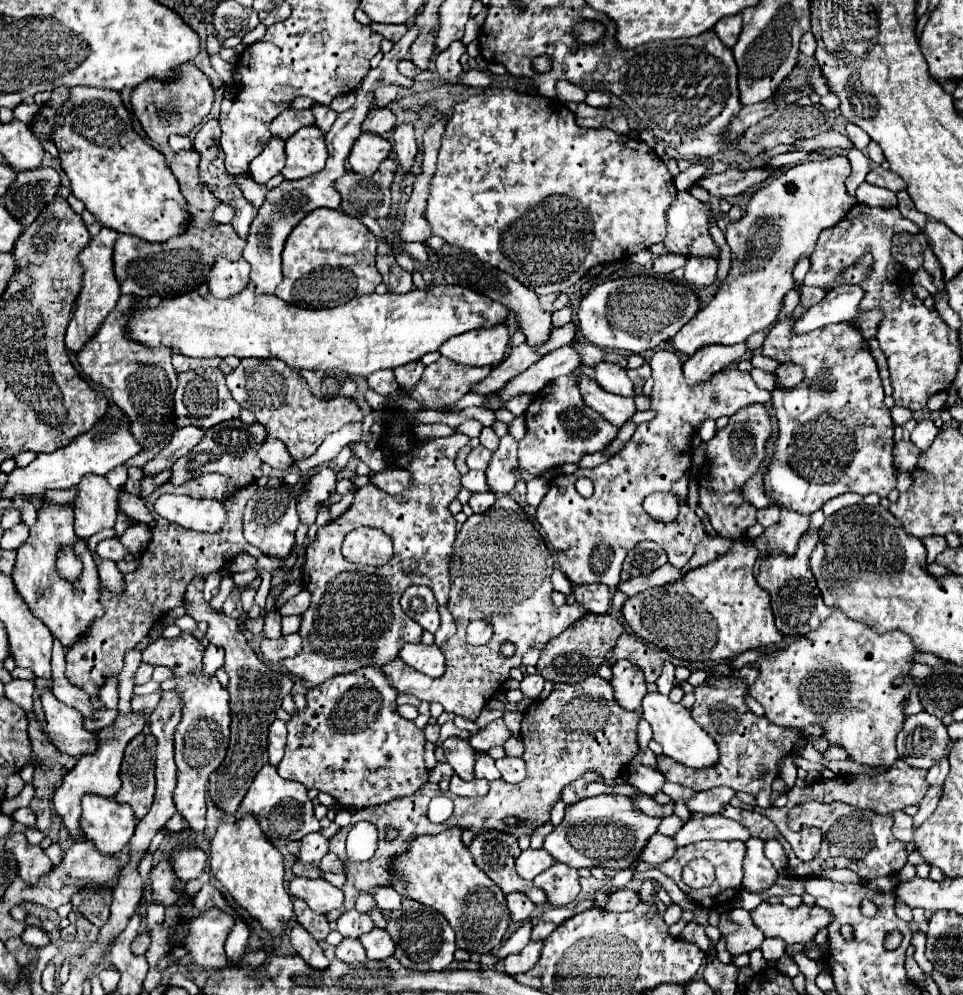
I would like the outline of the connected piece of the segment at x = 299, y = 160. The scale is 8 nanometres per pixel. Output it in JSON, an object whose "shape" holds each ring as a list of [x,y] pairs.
{"shape":[[[300,128],[286,140],[286,168],[282,170],[282,176],[284,180],[300,180],[312,176],[324,168],[326,158],[328,152],[320,128]]]}

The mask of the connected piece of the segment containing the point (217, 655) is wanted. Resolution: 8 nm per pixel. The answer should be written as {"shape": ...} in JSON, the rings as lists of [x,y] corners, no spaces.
{"shape":[[[208,644],[204,652],[204,674],[212,676],[224,664],[224,650],[220,646]]]}

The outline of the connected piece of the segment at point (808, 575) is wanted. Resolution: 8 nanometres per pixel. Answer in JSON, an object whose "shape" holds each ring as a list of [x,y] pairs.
{"shape":[[[816,530],[806,532],[800,538],[794,556],[768,556],[768,558],[760,560],[760,572],[758,572],[756,580],[758,580],[760,588],[764,588],[770,594],[770,604],[772,604],[772,612],[776,618],[776,628],[784,636],[804,636],[804,634],[816,630],[834,612],[834,608],[830,608],[822,602],[816,580],[808,568],[810,552],[814,550],[816,540],[818,540],[816,536],[818,536]]]}

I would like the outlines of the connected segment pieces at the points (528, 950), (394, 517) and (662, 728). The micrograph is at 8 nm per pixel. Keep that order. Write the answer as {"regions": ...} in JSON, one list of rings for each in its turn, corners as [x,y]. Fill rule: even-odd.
{"regions":[[[[530,940],[528,946],[518,952],[518,954],[510,954],[504,960],[504,970],[510,976],[516,976],[520,972],[528,972],[530,968],[534,968],[534,964],[540,960],[540,952],[542,952],[542,942],[540,940]]],[[[440,358],[434,364],[426,366],[418,384],[412,390],[408,390],[408,396],[414,398],[416,402],[420,402],[421,407],[419,409],[392,412],[392,410],[402,410],[402,408],[392,408],[392,406],[386,408],[384,432],[380,436],[378,450],[384,452],[384,458],[386,458],[388,466],[394,464],[402,466],[400,460],[404,460],[406,462],[404,468],[414,468],[412,470],[412,482],[402,494],[396,494],[396,496],[390,496],[390,494],[386,494],[378,488],[360,488],[354,494],[352,506],[342,516],[338,516],[336,520],[328,522],[326,526],[322,526],[318,530],[318,540],[312,546],[308,546],[306,566],[302,570],[302,586],[312,594],[310,608],[302,614],[302,624],[300,624],[300,630],[298,630],[298,634],[302,636],[302,650],[300,650],[298,656],[282,662],[284,668],[290,674],[310,682],[312,686],[318,686],[318,684],[324,684],[324,680],[328,680],[328,678],[348,674],[348,672],[356,672],[358,668],[366,668],[366,666],[380,666],[382,668],[384,664],[398,658],[400,648],[406,642],[410,642],[410,618],[400,608],[400,596],[412,584],[428,586],[436,594],[436,600],[440,602],[440,606],[448,604],[448,592],[450,592],[448,564],[450,564],[450,556],[452,556],[452,544],[456,540],[456,522],[454,522],[454,516],[448,510],[448,504],[458,496],[458,492],[462,488],[460,472],[454,466],[454,458],[456,458],[456,452],[464,444],[470,442],[470,438],[464,436],[464,434],[452,434],[450,438],[428,438],[424,442],[418,442],[418,440],[412,438],[410,426],[412,426],[412,416],[418,412],[425,410],[447,411],[464,394],[468,394],[470,388],[476,382],[484,380],[490,374],[490,370],[492,370],[490,366],[468,368],[468,366],[460,366],[456,362],[450,362],[446,358]],[[362,526],[378,528],[386,536],[392,538],[394,556],[382,568],[352,564],[340,552],[344,536],[350,530],[356,530],[356,528],[362,528]]],[[[660,692],[646,694],[642,700],[642,716],[650,722],[654,740],[664,748],[666,756],[670,756],[672,760],[676,760],[688,768],[696,768],[696,770],[716,766],[716,760],[720,758],[716,742],[710,738],[708,732],[704,732],[704,728],[700,728],[700,724],[694,722],[692,714],[682,704],[670,702],[668,696],[664,696]]]]}

